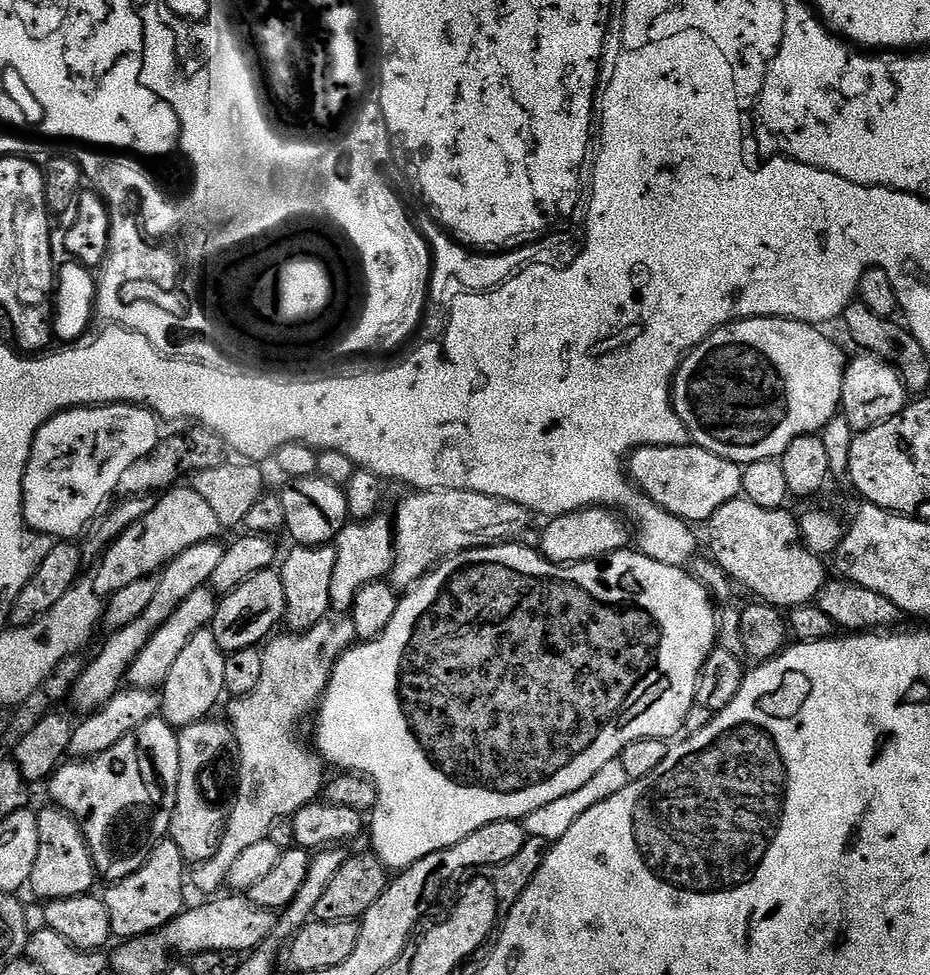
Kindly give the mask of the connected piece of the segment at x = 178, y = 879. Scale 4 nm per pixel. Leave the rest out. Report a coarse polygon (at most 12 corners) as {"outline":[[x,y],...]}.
{"outline":[[171,838],[102,899],[129,942],[185,911],[186,861]]}

